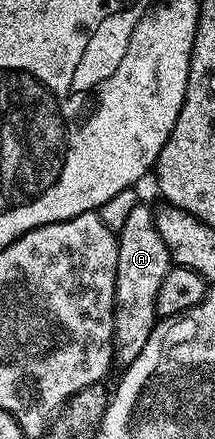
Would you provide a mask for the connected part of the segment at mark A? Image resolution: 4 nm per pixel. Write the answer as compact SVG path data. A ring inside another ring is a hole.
M138 202L135 210L131 210L116 238L119 262L113 299L113 355L116 363L124 366L139 358L139 350L143 350L147 338L151 338L151 330L157 325L159 288L163 286L163 278L167 278L171 261L163 238L159 238L157 213L145 202Z

